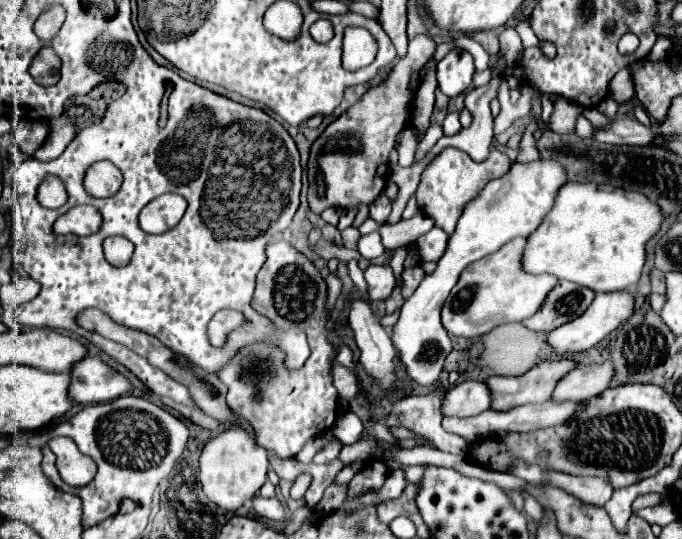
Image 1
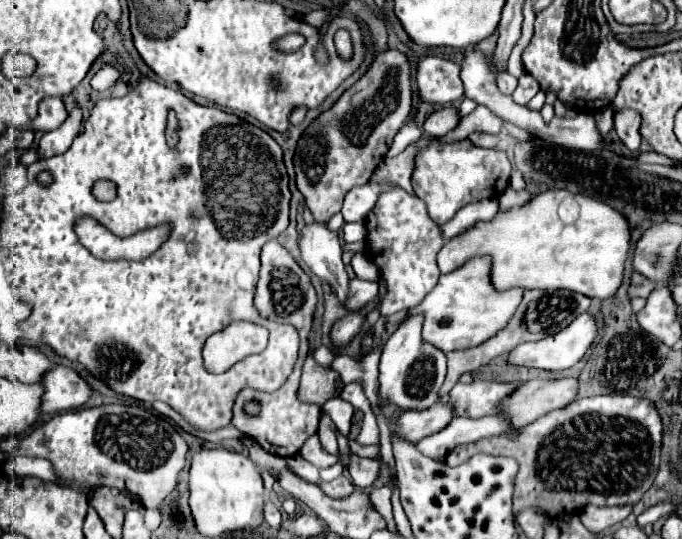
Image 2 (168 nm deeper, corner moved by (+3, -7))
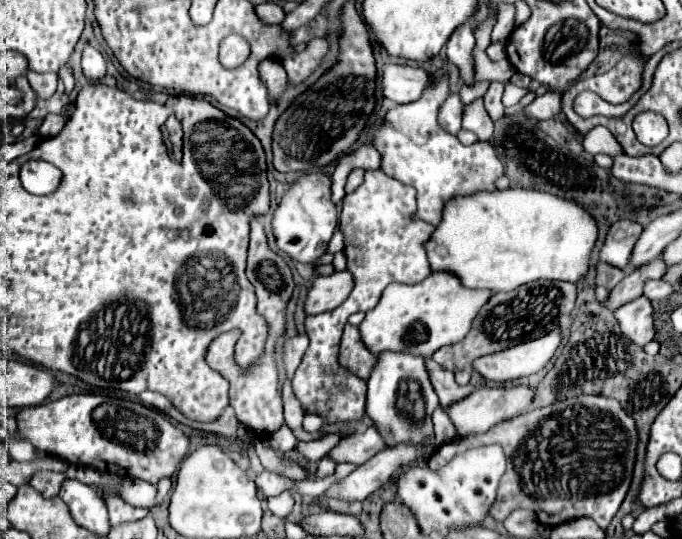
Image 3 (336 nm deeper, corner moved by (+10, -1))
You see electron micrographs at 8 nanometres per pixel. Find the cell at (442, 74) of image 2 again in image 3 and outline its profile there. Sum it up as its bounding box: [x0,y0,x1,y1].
[382,64,432,104]

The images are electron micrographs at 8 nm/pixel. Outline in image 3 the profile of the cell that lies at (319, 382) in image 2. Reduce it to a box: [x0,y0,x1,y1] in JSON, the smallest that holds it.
[282,380,324,442]

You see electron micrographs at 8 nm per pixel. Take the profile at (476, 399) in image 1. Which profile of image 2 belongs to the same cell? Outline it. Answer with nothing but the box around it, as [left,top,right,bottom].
[395,404,453,442]

